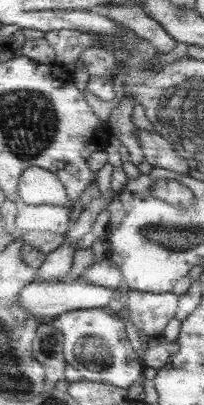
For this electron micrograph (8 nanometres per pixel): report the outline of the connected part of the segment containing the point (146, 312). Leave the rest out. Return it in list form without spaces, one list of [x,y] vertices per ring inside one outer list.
[[[129,289],[122,301],[130,311],[133,325],[143,339],[161,337],[170,319],[175,317],[179,296],[172,292],[152,293]]]

